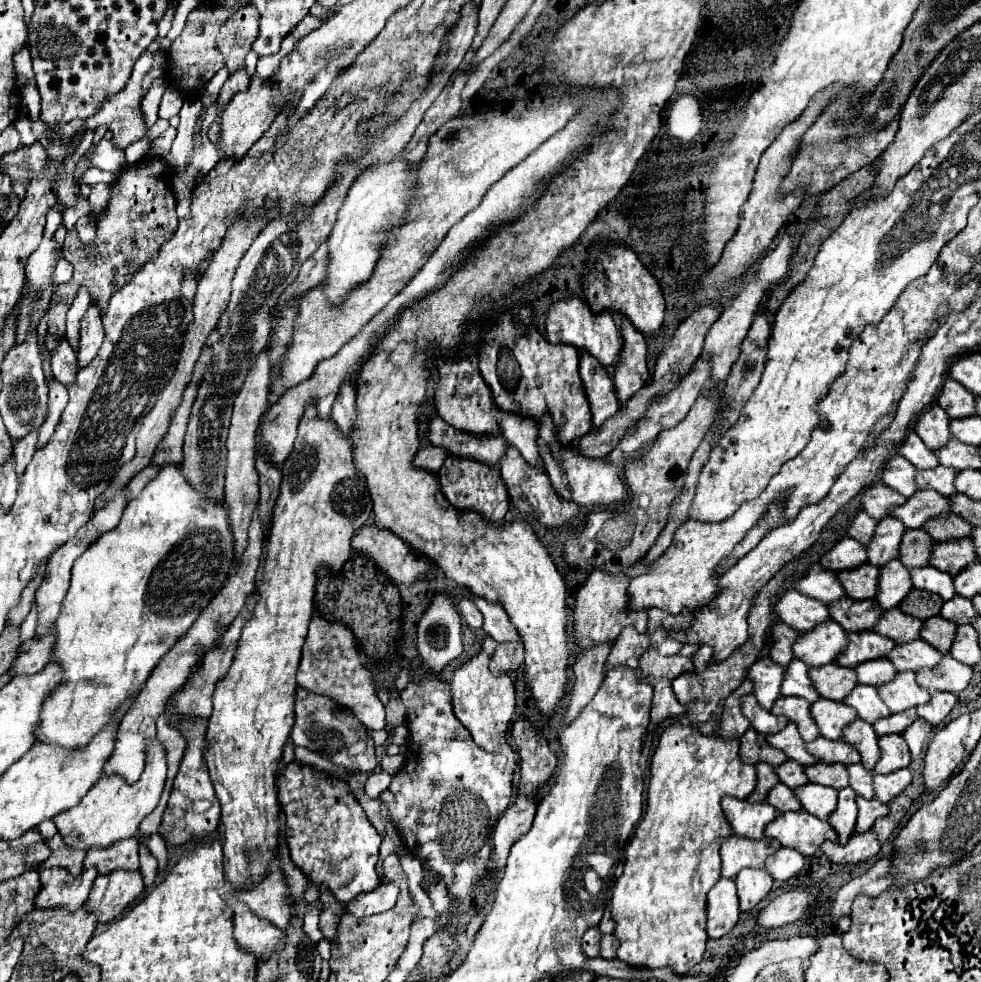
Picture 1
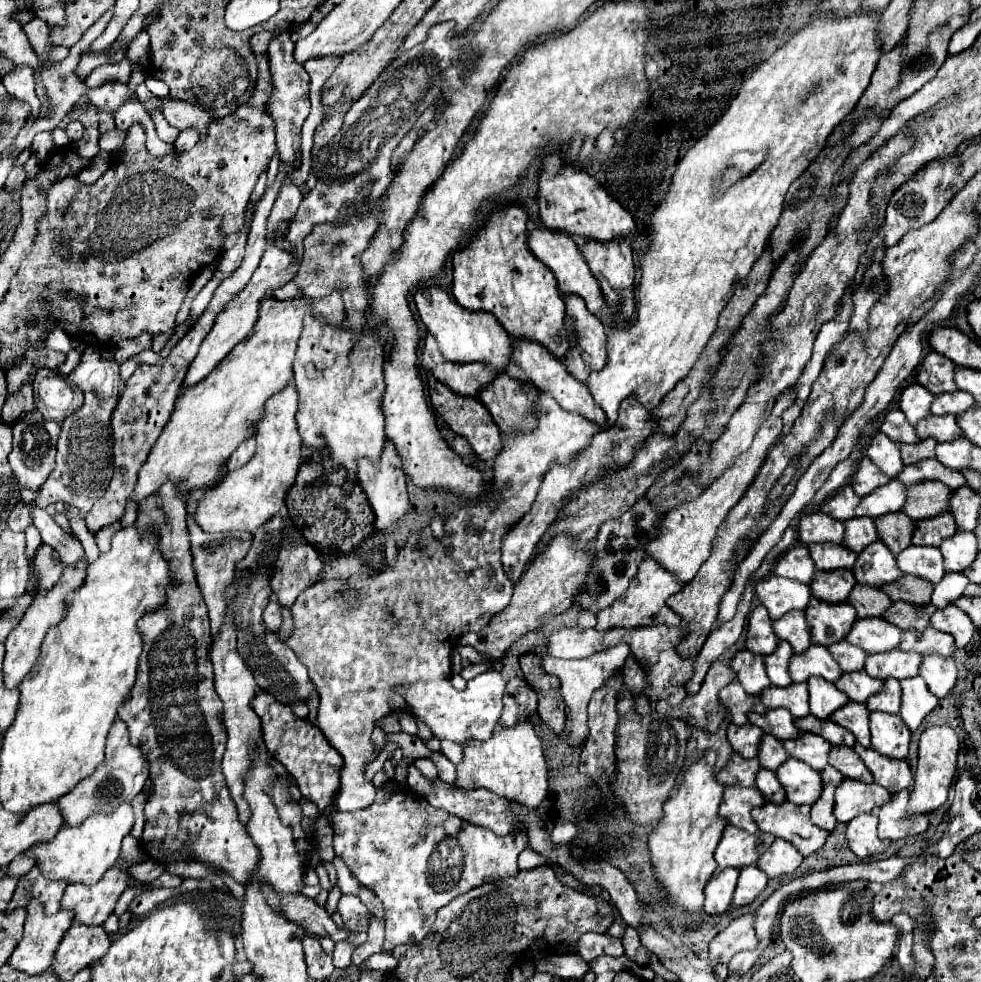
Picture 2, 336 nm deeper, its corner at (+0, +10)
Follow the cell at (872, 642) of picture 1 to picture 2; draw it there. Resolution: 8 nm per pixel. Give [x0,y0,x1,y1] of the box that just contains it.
[806,599,858,647]

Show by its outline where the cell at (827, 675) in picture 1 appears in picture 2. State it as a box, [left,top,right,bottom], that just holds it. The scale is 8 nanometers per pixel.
[790,645,842,683]

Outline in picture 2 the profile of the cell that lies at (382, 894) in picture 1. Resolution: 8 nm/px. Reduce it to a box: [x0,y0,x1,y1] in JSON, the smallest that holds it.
[338,895,372,933]

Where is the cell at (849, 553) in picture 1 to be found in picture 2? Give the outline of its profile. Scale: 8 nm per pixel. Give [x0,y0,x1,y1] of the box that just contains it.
[798,513,844,545]

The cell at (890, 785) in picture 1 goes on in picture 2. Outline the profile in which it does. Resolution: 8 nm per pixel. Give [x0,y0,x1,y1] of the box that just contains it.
[854,743,912,793]

